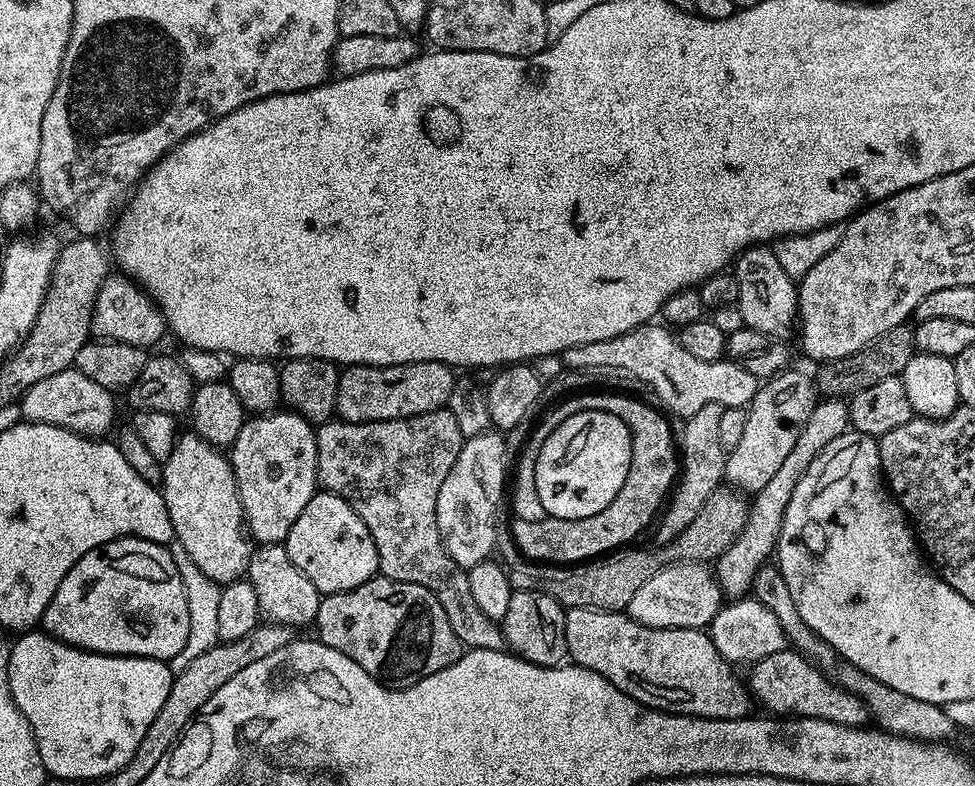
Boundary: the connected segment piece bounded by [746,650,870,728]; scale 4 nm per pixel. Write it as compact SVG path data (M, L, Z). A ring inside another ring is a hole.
M785 650L778 654L770 654L770 658L762 658L751 665L749 676L746 676L746 687L755 703L761 704L761 709L772 714L795 714L796 716L809 716L824 722L834 722L847 728L859 728L869 723L870 717L864 701L848 688L832 683L813 661L808 660L802 653L795 650Z

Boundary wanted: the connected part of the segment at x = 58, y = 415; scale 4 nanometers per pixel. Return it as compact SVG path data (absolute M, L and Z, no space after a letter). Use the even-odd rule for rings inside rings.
M73 366L58 374L50 374L50 378L42 378L42 382L34 382L18 403L23 419L29 424L49 424L77 432L79 436L104 438L109 435L108 431L113 431L112 423L116 420L116 404L112 400L115 400L113 393L86 378L86 374Z

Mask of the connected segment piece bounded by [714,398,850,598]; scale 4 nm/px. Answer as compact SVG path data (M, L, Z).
M840 398L821 399L810 414L806 426L802 426L802 434L798 434L798 442L790 449L790 454L782 462L782 467L770 477L770 482L762 486L751 497L746 526L742 526L742 534L730 545L714 564L714 575L720 581L720 591L728 598L744 598L752 591L754 574L763 564L773 559L776 545L780 543L780 523L786 514L786 506L790 506L790 498L794 494L794 486L806 474L810 462L834 442L844 432L849 431L848 405Z

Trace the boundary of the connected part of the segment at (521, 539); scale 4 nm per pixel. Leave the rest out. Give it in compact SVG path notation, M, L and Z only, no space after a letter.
M600 390L595 394L572 394L567 397L567 407L571 411L585 412L588 408L597 408L626 422L632 443L630 474L626 474L626 482L622 482L622 490L618 490L614 502L590 518L563 520L545 515L542 522L513 519L512 540L517 550L524 555L521 557L525 561L567 566L607 556L609 552L639 541L636 539L647 530L648 523L657 519L678 480L678 444L668 425L669 417L659 407L651 408L646 401L640 399L644 398L621 394L616 390Z

